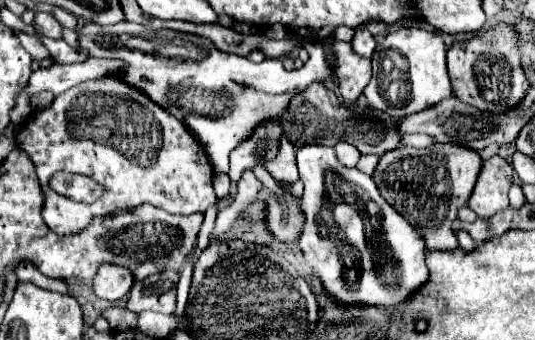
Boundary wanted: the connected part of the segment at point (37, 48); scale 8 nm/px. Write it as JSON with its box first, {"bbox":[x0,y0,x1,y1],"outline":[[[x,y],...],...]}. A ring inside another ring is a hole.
{"bbox":[17,31,55,63],"outline":[[[17,31],[17,35],[19,35],[19,39],[21,39],[23,47],[25,47],[25,49],[29,49],[29,53],[33,55],[33,59],[35,59],[35,61],[49,59],[51,63],[55,63],[55,61],[53,61],[53,57],[51,57],[51,53],[47,51],[47,47],[45,47],[37,37],[31,37],[31,35],[21,33],[21,31]]]}

